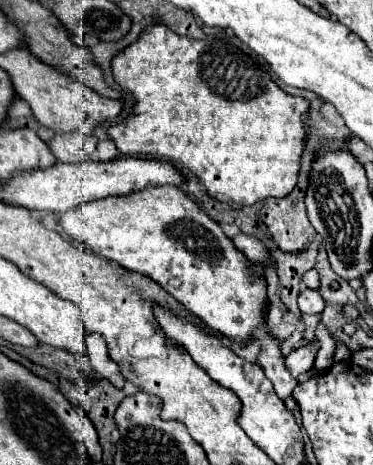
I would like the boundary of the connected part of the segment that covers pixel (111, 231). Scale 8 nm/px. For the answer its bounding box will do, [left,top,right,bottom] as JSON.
[57,184,297,400]

